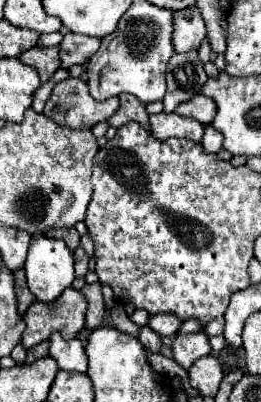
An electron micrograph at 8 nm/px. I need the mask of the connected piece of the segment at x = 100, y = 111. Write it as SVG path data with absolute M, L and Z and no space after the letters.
M67 78L55 84L49 100L45 102L43 114L55 120L59 126L71 130L89 130L101 120L107 120L119 108L119 98L97 102L89 94L87 82L81 78Z

